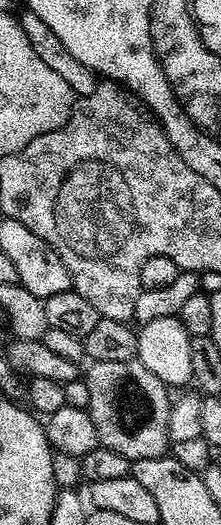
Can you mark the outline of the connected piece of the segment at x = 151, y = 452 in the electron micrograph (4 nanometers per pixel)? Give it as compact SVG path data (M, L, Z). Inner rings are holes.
M136 360L126 362L91 361L86 368L90 390L87 411L94 418L98 438L103 447L118 450L129 462L142 458L158 458L169 451L168 409L169 385L163 384L146 366Z

